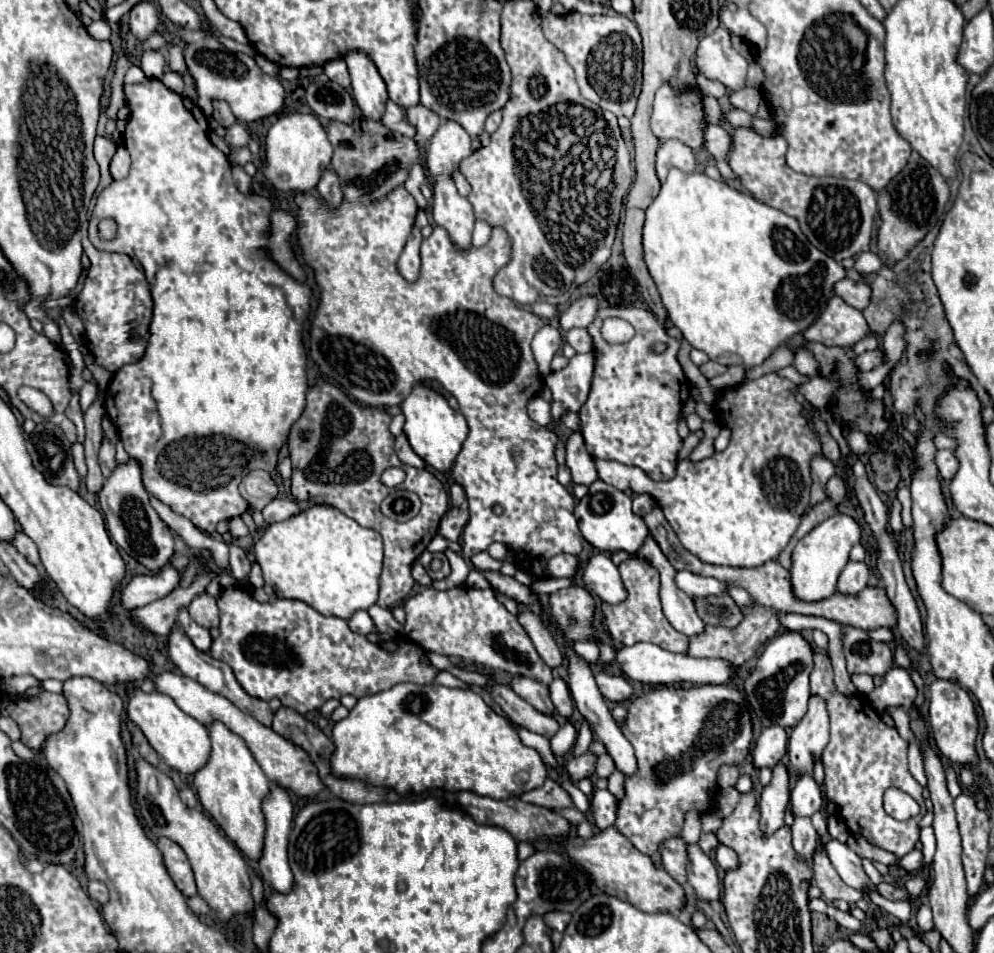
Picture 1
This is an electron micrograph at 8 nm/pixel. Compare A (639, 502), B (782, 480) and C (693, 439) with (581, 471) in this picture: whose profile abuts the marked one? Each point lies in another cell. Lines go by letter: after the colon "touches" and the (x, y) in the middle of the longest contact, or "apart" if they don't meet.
A: apart
B: touches (595, 467)
C: apart

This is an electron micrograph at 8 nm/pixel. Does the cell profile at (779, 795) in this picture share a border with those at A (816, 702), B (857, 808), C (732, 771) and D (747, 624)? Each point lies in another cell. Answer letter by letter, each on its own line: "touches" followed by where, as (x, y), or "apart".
A: touches (788, 768)
B: apart
C: apart
D: apart

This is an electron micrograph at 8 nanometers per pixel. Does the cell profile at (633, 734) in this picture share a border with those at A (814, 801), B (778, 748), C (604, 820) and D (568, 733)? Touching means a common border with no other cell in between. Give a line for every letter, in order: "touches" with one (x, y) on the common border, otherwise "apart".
A: apart
B: touches (750, 751)
C: touches (616, 812)
D: apart

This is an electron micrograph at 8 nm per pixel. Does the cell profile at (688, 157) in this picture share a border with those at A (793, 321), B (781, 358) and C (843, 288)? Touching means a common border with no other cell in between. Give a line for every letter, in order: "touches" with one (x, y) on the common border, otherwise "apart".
A: touches (679, 170)
B: apart
C: apart

